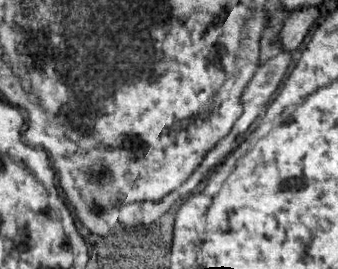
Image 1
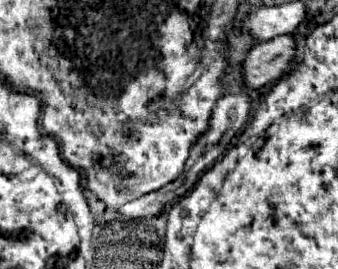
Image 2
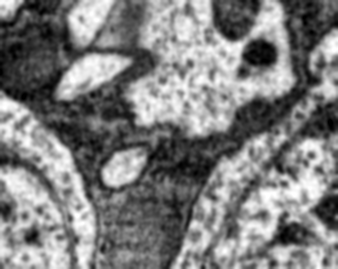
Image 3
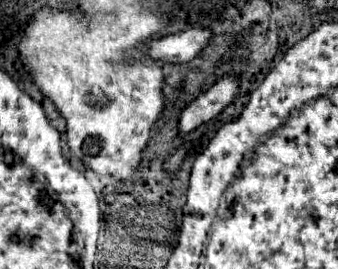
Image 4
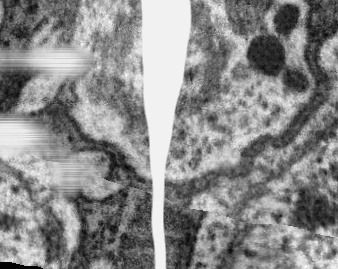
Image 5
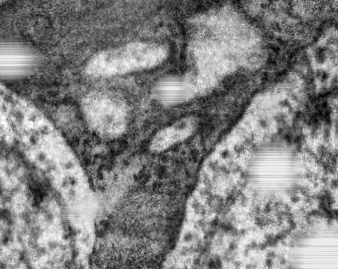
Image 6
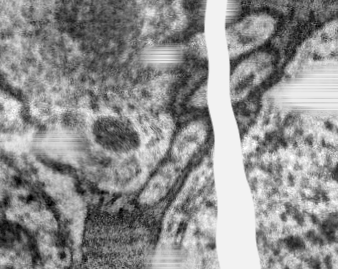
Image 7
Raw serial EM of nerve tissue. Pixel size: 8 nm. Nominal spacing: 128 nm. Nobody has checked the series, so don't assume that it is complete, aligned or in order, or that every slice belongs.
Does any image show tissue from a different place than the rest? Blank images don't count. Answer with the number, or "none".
none

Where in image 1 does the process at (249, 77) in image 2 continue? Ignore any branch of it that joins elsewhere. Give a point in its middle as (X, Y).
(293, 32)

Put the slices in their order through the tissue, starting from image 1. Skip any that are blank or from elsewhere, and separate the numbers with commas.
1, 2, 7, 4, 6, 3, 5

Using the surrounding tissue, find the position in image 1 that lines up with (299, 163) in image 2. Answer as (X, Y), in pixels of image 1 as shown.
(308, 158)

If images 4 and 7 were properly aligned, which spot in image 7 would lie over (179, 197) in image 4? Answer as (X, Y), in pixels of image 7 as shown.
(171, 194)

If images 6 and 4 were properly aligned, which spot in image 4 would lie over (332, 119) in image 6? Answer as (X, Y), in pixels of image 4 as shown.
(332, 122)

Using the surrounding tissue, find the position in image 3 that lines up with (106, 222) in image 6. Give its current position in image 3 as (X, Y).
(109, 225)

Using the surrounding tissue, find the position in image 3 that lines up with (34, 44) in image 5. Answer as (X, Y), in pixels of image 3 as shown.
(50, 46)

